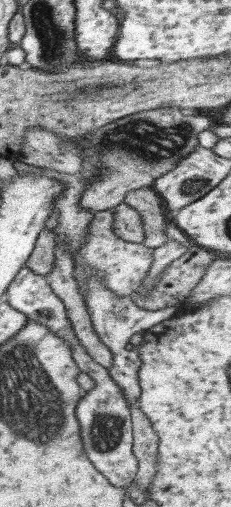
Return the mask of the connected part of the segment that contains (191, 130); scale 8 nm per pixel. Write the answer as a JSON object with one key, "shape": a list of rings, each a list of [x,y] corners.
{"shape":[[[167,107],[161,109],[153,109],[153,111],[143,112],[135,115],[127,115],[119,118],[99,129],[96,129],[81,141],[83,143],[83,171],[77,172],[85,180],[87,189],[83,191],[81,199],[79,199],[79,206],[91,212],[99,212],[113,207],[117,207],[119,203],[124,202],[124,196],[129,191],[135,189],[149,188],[153,185],[155,179],[175,168],[175,164],[183,156],[187,156],[199,146],[198,134],[207,129],[211,129],[211,119],[203,109],[183,109],[177,107]]]}

